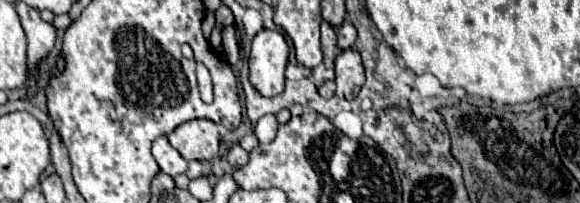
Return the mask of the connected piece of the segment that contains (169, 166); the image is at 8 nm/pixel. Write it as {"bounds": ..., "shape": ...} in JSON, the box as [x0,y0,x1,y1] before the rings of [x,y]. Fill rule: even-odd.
{"bounds":[153,137,187,177],"shape":[[[159,137],[153,143],[153,157],[155,157],[157,165],[161,167],[161,171],[171,177],[187,171],[187,161],[181,157],[181,153],[177,149],[173,149],[169,145],[167,137]]]}

